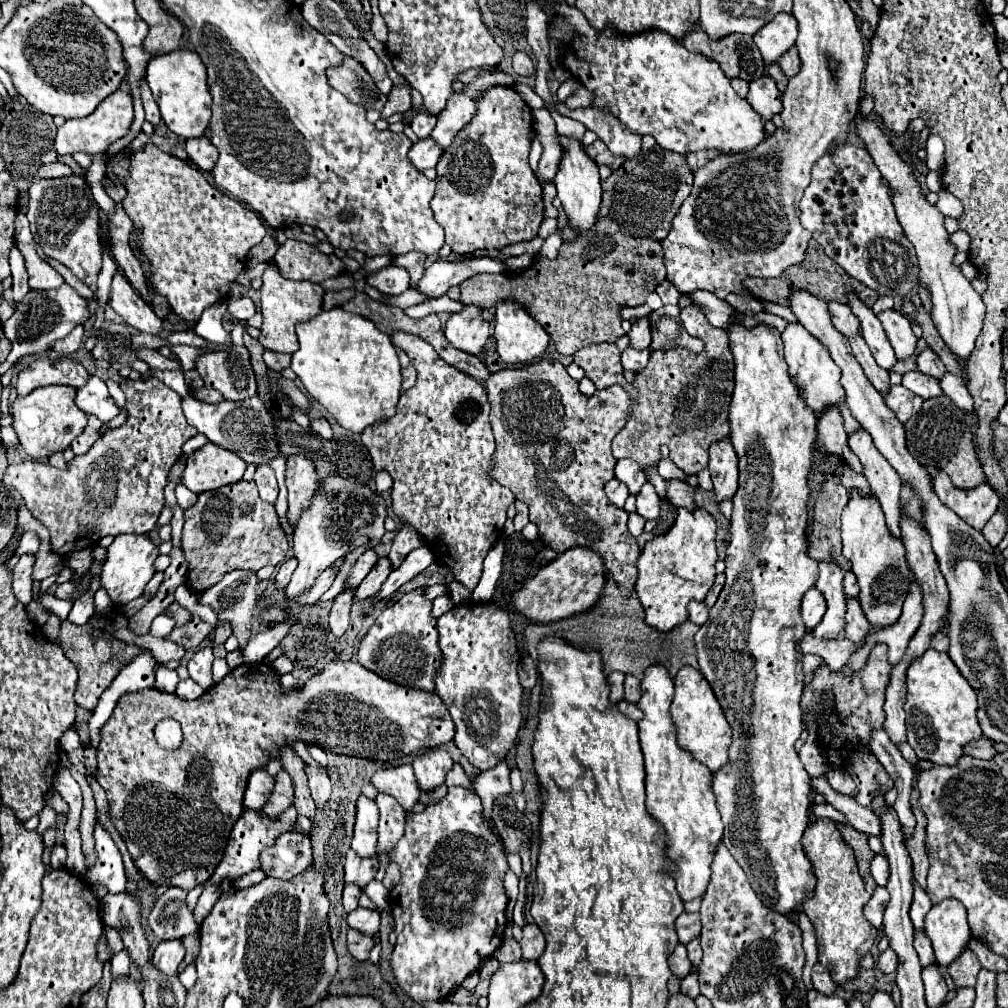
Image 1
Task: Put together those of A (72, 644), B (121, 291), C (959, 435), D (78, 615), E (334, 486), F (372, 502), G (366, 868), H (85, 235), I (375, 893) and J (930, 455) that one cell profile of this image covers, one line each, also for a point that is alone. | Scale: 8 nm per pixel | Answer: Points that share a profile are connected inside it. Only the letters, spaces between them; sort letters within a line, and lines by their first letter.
A
B
C J
D
E F
G
H
I

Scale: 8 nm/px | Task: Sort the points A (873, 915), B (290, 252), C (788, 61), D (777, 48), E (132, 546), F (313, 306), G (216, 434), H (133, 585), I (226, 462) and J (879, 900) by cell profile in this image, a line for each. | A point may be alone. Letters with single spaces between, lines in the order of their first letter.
A J
B
C
D
E H
F
G
I

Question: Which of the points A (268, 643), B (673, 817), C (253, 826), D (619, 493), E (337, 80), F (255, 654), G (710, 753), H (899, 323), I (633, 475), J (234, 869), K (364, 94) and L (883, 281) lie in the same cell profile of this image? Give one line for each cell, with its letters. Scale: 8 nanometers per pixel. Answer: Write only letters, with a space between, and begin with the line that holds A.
A F
B
C J
D
E K
G
H
I
L

